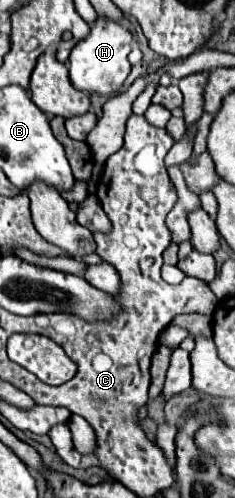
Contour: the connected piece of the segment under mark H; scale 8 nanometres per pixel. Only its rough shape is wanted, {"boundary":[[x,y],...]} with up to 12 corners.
{"boundary":[[98,17],[70,53],[78,91],[112,95],[130,75],[132,33]]}

